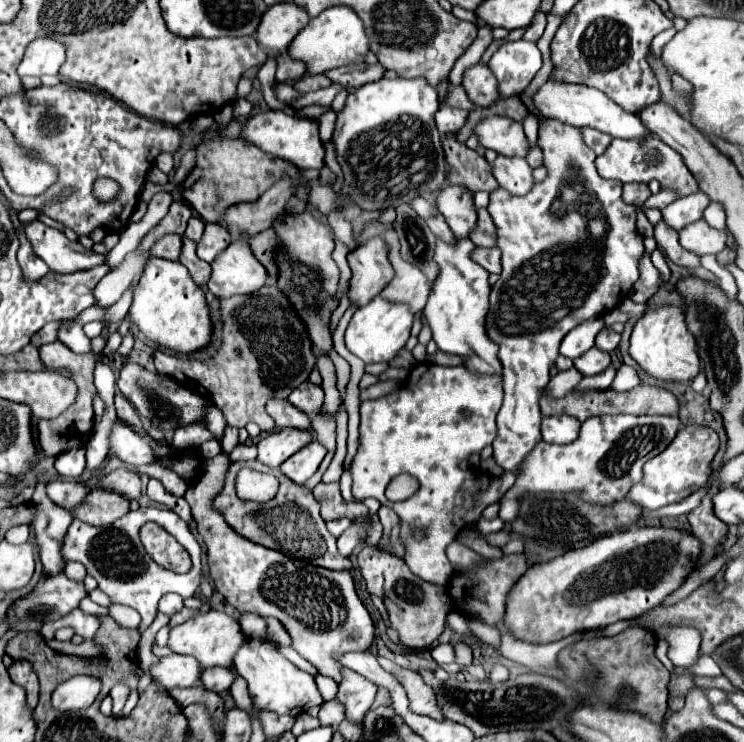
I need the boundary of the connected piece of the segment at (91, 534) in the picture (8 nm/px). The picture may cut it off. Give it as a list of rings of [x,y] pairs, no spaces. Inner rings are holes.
[[[153,506],[139,508],[135,512],[127,512],[123,518],[119,518],[113,524],[103,526],[103,528],[95,528],[95,526],[89,526],[89,524],[73,518],[73,522],[67,528],[67,534],[63,538],[63,544],[61,544],[61,556],[65,562],[69,562],[69,560],[81,562],[87,568],[87,574],[97,580],[97,588],[101,592],[105,592],[111,598],[111,602],[135,608],[141,614],[141,624],[137,628],[139,632],[143,632],[153,622],[153,618],[157,614],[157,602],[161,600],[163,594],[179,592],[183,598],[189,598],[199,588],[201,548],[199,548],[195,536],[189,532],[187,524],[169,508],[153,508]],[[147,520],[159,520],[159,524],[163,528],[169,528],[169,532],[177,538],[177,542],[181,542],[185,546],[185,550],[191,552],[193,566],[187,574],[169,572],[149,558],[149,554],[145,552],[145,548],[139,540],[139,528]]]

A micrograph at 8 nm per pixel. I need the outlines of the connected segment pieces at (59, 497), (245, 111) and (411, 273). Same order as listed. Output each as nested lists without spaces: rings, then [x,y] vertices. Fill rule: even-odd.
[[[51,480],[47,484],[47,496],[59,504],[65,506],[67,510],[71,510],[71,502],[69,502],[69,492],[85,492],[85,484],[83,482],[67,482],[67,480]]]
[[[241,98],[241,100],[237,100],[233,104],[233,118],[243,120],[243,118],[247,118],[251,114],[251,110],[253,110],[253,104],[249,104],[245,98]]]
[[[394,230],[383,233],[386,243],[390,247],[389,260],[393,264],[395,276],[381,292],[381,298],[389,302],[401,302],[407,304],[413,312],[421,312],[429,298],[429,282],[425,280],[425,274],[421,274],[419,268],[413,268],[411,264],[405,264],[401,260],[400,243]]]

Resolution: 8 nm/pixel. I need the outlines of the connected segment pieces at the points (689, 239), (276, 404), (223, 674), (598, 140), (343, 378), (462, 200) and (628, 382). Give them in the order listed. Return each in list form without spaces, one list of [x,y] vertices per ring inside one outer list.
[[[705,220],[689,224],[679,232],[679,244],[695,254],[719,254],[725,248],[727,230],[717,230]]]
[[[271,398],[267,404],[267,414],[275,420],[277,428],[301,428],[301,430],[309,430],[311,428],[311,420],[305,412],[293,408],[293,404],[289,404],[289,400],[279,400],[279,398]]]
[[[207,668],[201,672],[201,684],[211,692],[225,692],[233,684],[233,674],[227,668]]]
[[[583,128],[581,132],[583,132],[585,144],[587,144],[597,156],[607,150],[607,146],[609,146],[609,142],[611,142],[611,136],[609,136],[609,134],[603,134],[603,132],[593,130],[593,128]]]
[[[334,349],[330,351],[329,356],[333,361],[336,370],[337,390],[339,391],[339,394],[345,394],[346,385],[350,379],[350,365]]]
[[[459,184],[443,186],[441,194],[437,196],[437,208],[445,216],[449,228],[459,240],[469,238],[477,222],[477,212],[475,212],[471,190]]]
[[[621,364],[621,368],[617,370],[615,374],[615,380],[611,384],[613,390],[617,392],[625,392],[625,390],[631,390],[635,386],[639,386],[639,376],[637,376],[637,370],[633,366],[627,366],[627,364]]]

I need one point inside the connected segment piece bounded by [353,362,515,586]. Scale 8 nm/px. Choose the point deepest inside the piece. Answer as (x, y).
(418, 429)

